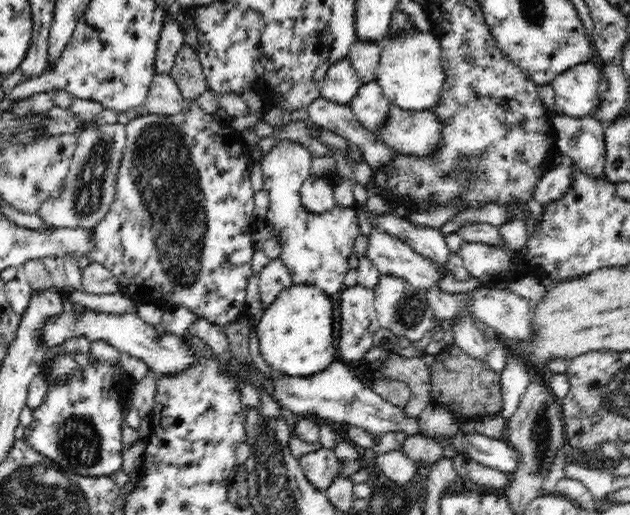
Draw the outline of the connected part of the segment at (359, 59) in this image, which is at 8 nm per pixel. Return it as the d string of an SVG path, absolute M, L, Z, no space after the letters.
M356 40L347 56L362 84L375 82L382 47L377 42Z

